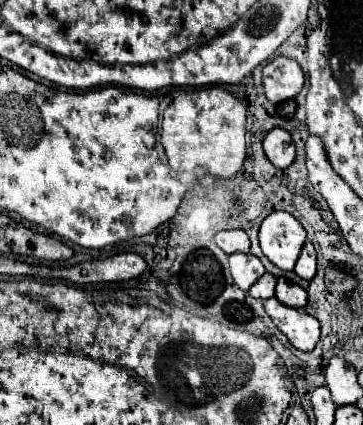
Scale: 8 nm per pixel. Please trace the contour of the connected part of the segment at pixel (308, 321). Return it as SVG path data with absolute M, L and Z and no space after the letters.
M276 297L264 301L266 313L274 321L274 325L288 337L292 347L300 351L312 351L320 339L320 323L312 315L282 305Z

